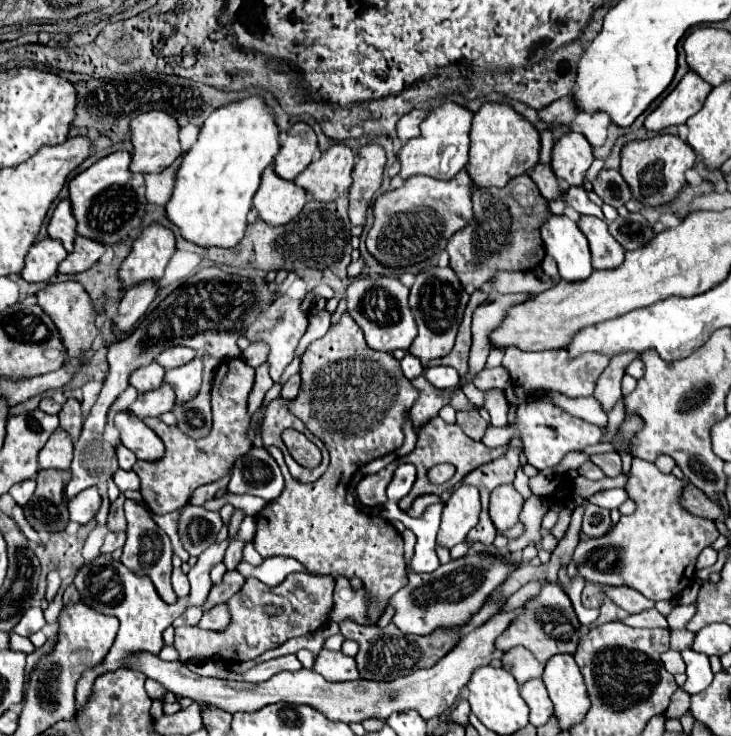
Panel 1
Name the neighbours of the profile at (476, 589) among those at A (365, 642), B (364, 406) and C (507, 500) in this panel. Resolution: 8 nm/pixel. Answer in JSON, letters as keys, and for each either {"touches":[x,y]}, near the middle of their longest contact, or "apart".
{"A":{"touches":[422,634]},"B":{"touches":[396,592]},"C":"apart"}

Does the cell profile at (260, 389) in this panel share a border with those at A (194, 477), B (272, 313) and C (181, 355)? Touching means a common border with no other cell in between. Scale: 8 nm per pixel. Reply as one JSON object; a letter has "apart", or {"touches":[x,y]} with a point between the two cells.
{"A":{"touches":[249,393]},"B":{"touches":[269,372]},"C":"apart"}

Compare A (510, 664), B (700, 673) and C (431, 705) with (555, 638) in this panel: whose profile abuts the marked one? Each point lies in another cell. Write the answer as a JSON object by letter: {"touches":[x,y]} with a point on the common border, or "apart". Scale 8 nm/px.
{"A":{"touches":[527,650]},"B":"apart","C":{"touches":[504,630]}}

